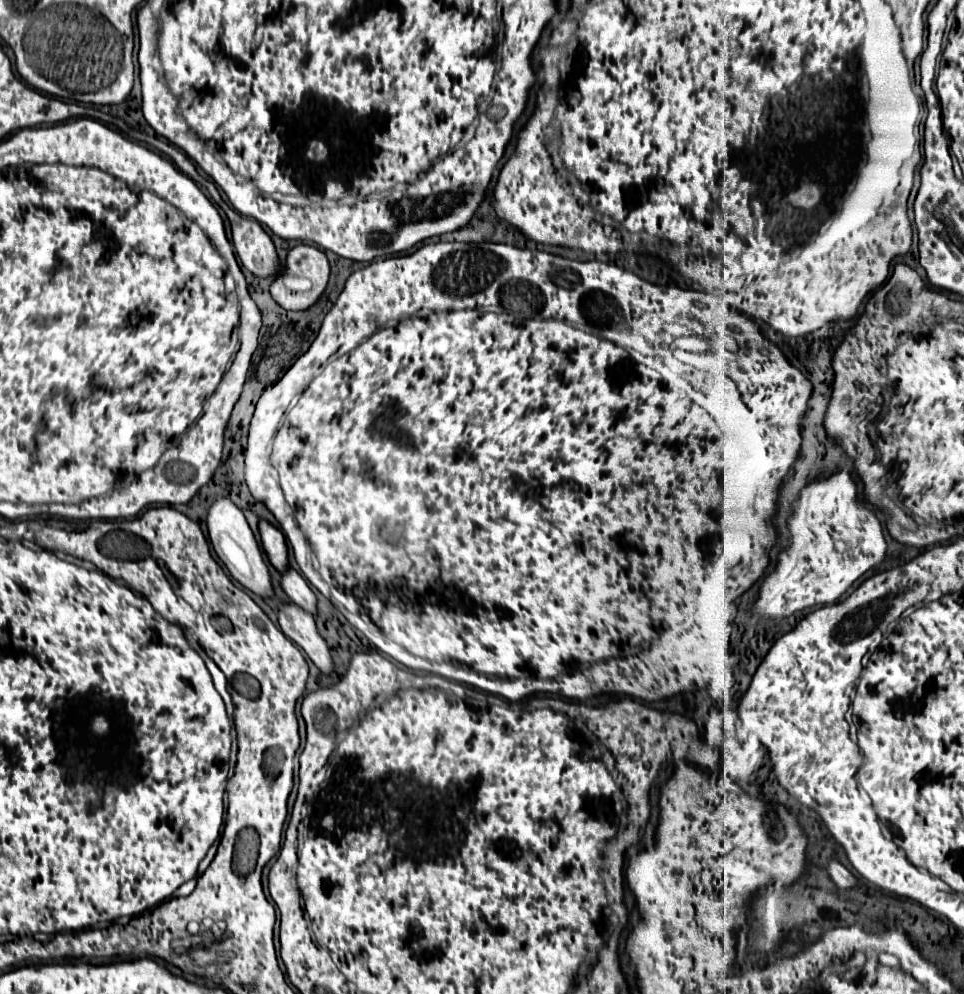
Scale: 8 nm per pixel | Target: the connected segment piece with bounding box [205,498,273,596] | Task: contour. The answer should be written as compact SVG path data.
M217 498L211 502L209 512L207 512L207 532L209 532L209 540L211 546L215 550L215 554L219 556L219 560L227 566L227 570L231 572L231 576L243 584L245 588L249 588L251 592L259 594L259 596L273 596L273 586L271 586L271 578L269 578L269 568L265 564L265 556L263 550L259 548L259 542L255 540L243 512L227 498Z

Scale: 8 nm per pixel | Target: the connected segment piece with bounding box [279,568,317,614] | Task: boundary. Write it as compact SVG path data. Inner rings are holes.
M287 568L287 570L279 572L279 574L281 574L281 578L279 578L281 590L283 590L295 604L299 604L299 606L305 608L307 612L315 614L315 610L317 610L317 608L315 608L315 594L309 590L305 578L303 578L299 572L295 572L293 568Z

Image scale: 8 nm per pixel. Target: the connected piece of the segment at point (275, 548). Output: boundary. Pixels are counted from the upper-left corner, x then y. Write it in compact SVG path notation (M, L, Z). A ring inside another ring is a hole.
M259 518L259 534L261 534L261 546L277 570L287 568L287 544L285 536L279 528L273 528L265 518Z

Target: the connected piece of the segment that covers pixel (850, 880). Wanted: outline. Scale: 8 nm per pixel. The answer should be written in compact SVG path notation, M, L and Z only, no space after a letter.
M829 860L829 864L827 864L827 874L829 874L829 878L839 886L839 888L853 888L855 886L855 876L843 866L843 864L839 864L837 860Z

